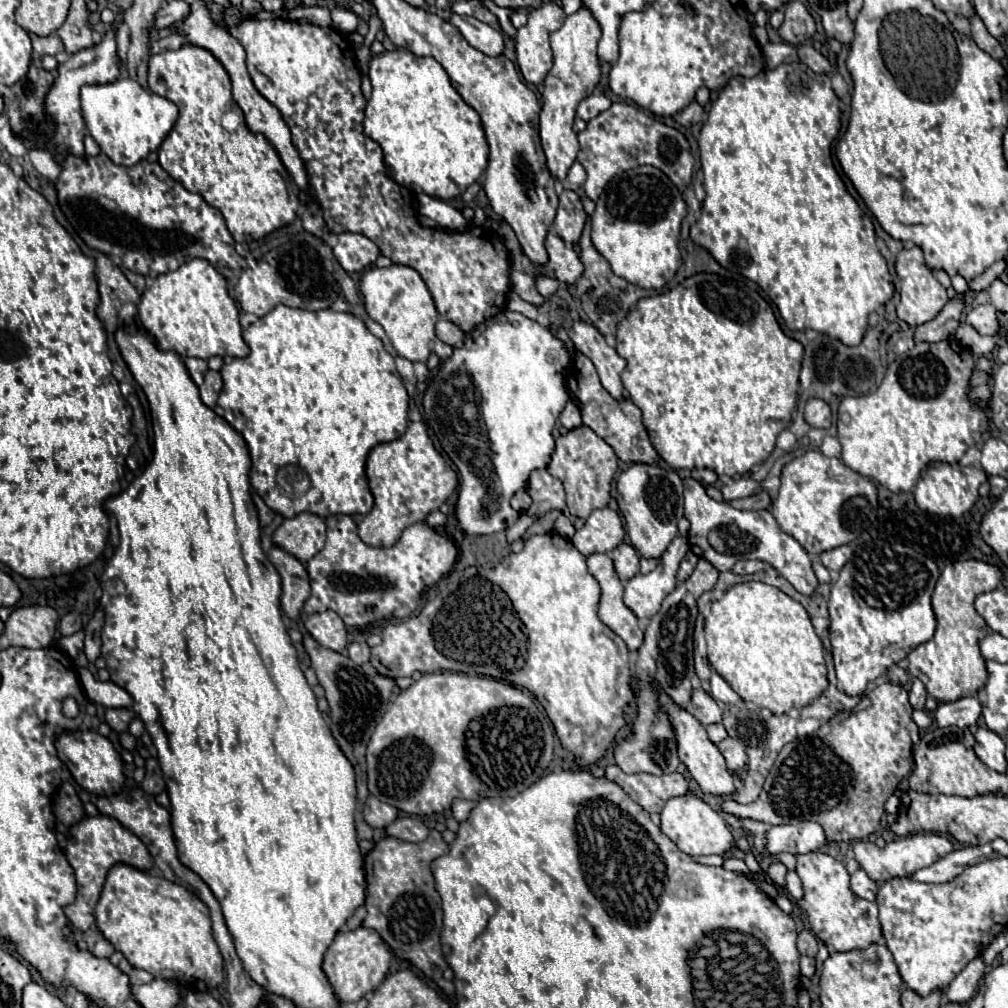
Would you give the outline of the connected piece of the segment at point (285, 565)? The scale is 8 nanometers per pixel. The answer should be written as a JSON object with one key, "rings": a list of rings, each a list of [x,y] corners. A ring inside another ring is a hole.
{"rings":[[[273,547],[269,553],[269,561],[275,565],[275,569],[281,575],[281,585],[283,585],[283,595],[281,595],[281,607],[289,619],[297,619],[303,603],[311,595],[309,587],[309,575],[305,567],[287,551]]]}

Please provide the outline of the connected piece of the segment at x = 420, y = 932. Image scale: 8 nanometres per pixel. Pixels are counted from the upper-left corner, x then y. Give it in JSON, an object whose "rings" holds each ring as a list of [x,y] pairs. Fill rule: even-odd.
{"rings":[[[431,831],[423,843],[409,843],[393,837],[383,837],[379,843],[375,843],[363,865],[367,879],[367,917],[363,925],[375,929],[399,959],[407,959],[429,979],[433,979],[447,997],[453,997],[453,983],[443,979],[443,969],[447,969],[439,943],[443,909],[431,871],[431,861],[445,855],[447,851],[449,845],[437,831]]]}

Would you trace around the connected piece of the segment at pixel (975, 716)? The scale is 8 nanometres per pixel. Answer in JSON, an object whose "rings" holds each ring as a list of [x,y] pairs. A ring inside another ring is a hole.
{"rings":[[[963,697],[951,703],[941,703],[939,709],[935,711],[935,723],[937,727],[971,727],[979,721],[981,709],[979,701],[973,697]]]}

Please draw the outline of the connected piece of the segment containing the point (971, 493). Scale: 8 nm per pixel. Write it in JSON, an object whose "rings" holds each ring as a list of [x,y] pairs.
{"rings":[[[929,463],[923,471],[921,471],[921,479],[915,487],[915,501],[917,507],[921,511],[927,513],[935,513],[935,515],[951,515],[951,517],[959,517],[965,511],[969,511],[979,493],[979,485],[987,479],[985,471],[979,467],[961,467],[961,465],[949,465],[949,463]]]}

